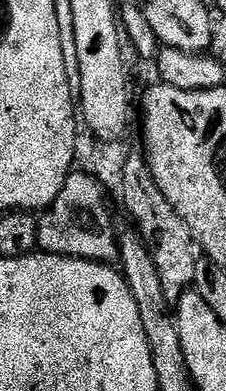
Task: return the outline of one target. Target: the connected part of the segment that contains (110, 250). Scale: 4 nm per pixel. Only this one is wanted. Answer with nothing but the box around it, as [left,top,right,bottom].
[38,170,120,263]

